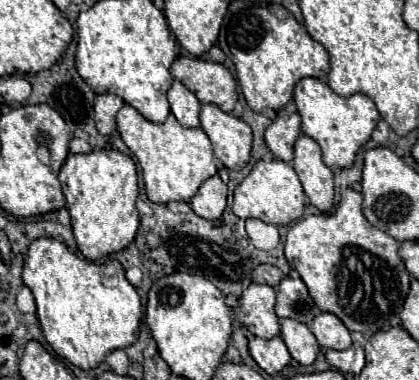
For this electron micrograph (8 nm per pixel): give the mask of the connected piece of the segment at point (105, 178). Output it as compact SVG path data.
M93 150L89 154L69 154L61 166L59 180L71 214L71 228L81 254L101 260L127 248L139 230L135 200L139 196L137 170L129 156L117 150Z

